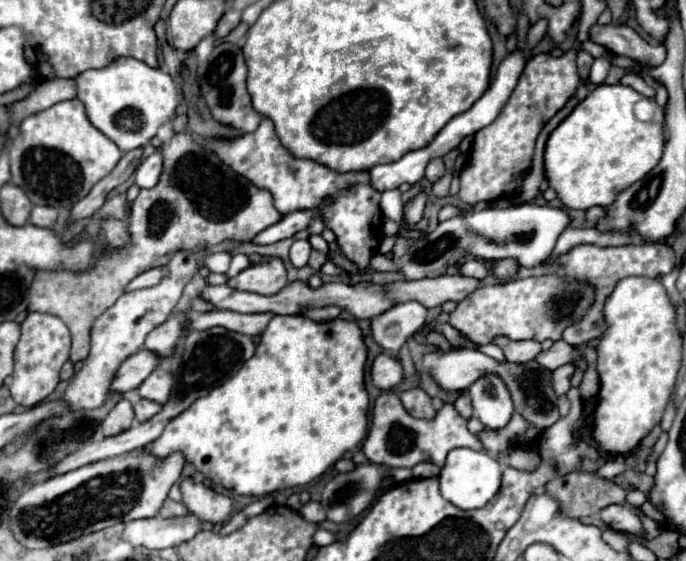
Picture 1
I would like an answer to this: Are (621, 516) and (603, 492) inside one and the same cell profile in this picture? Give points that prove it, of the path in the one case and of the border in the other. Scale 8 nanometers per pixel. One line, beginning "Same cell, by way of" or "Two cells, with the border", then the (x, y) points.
Two cells, with the border (597, 516), (600, 513), (600, 510), (603, 510), (604, 508), (606, 508), (606, 506), (611, 506), (612, 504), (625, 503)

